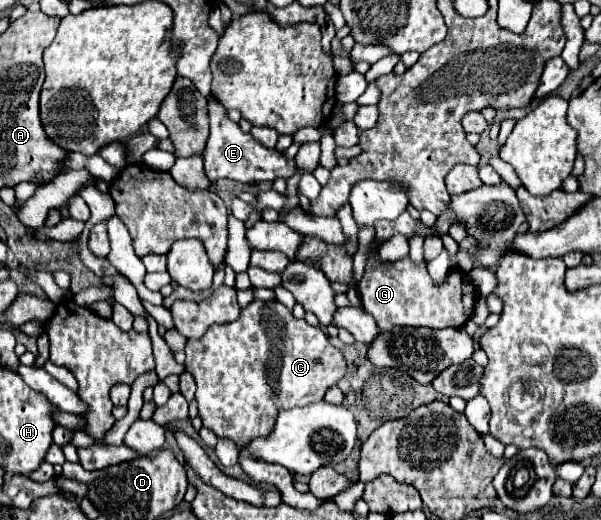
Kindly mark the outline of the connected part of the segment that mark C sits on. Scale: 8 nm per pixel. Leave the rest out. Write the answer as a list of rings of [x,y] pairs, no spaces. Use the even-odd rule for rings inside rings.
[[[252,301],[242,309],[240,317],[228,325],[212,325],[208,333],[198,341],[186,343],[186,371],[196,379],[196,401],[204,427],[212,429],[218,437],[232,439],[240,449],[244,441],[268,433],[272,429],[272,417],[278,409],[304,407],[322,401],[324,393],[336,385],[346,373],[346,361],[342,353],[328,341],[320,327],[310,327],[306,321],[294,319],[294,315],[278,301]]]

